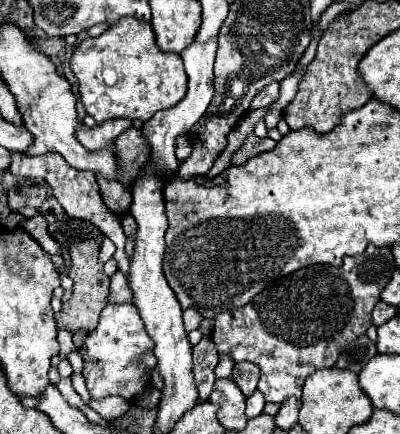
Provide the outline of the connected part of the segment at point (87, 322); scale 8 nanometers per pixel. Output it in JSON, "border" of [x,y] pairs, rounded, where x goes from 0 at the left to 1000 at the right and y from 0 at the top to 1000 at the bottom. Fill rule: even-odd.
{"border":[[[240,548],[180,558],[180,567],[175,567],[180,608],[175,613],[160,613],[160,622],[185,645],[185,664],[180,664],[175,691],[160,696],[155,719],[140,724],[140,742],[145,742],[150,756],[165,756],[175,765],[190,765],[190,760],[230,765],[245,751],[250,719],[270,700],[270,650],[275,650],[265,641],[260,622],[255,622],[255,608],[245,599],[245,581],[250,581],[250,558]]]}

